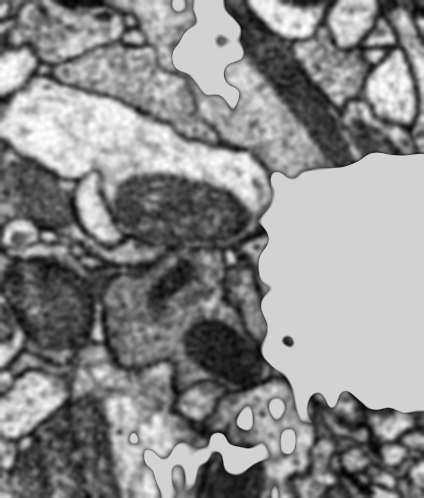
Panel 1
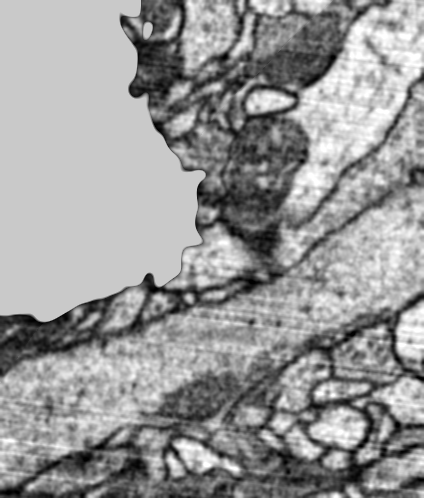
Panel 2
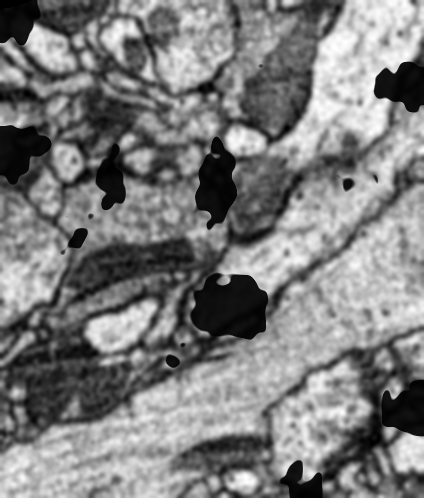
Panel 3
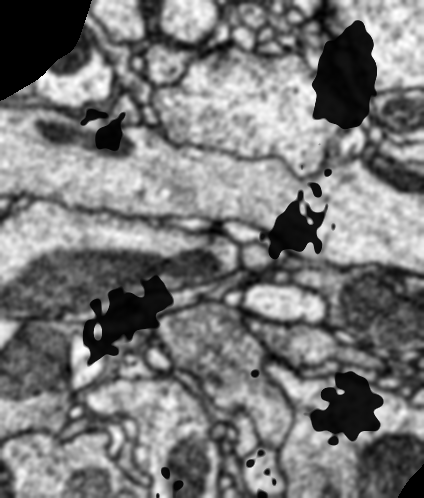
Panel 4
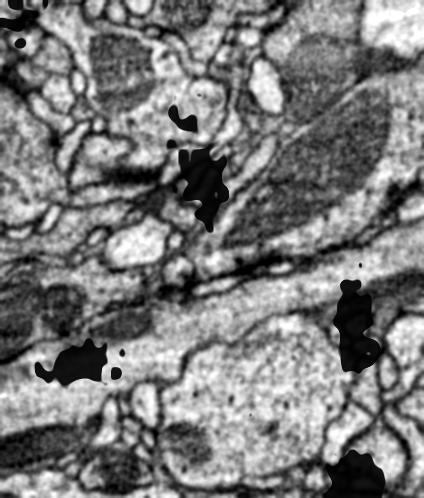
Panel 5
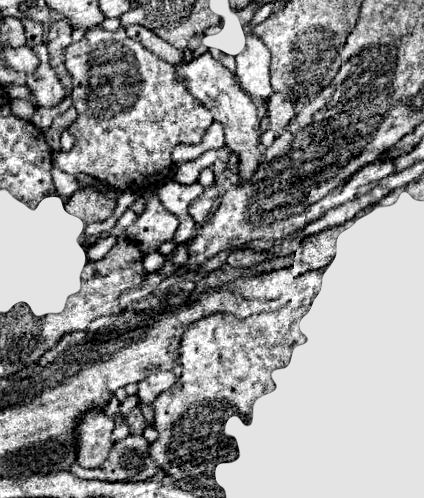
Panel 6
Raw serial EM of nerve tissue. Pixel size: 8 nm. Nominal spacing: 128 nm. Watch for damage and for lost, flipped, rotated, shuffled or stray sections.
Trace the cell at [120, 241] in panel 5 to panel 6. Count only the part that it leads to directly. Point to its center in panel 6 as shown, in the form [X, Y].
[157, 226]

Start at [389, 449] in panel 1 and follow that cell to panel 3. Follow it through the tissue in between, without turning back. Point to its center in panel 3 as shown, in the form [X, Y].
[18, 394]

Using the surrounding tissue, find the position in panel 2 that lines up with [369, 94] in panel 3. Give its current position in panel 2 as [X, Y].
[397, 71]

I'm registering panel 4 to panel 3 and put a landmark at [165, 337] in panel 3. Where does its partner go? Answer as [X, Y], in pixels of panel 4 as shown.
[283, 263]

